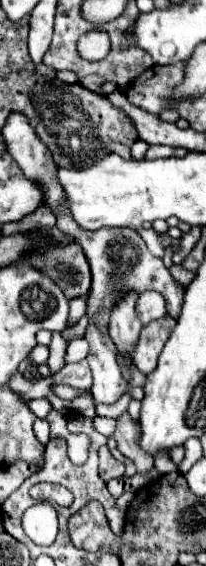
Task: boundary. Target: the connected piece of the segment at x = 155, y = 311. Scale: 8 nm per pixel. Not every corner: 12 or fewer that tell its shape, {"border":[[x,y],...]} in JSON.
{"border":[[144,291],[136,313],[142,325],[166,315],[160,293]]}

